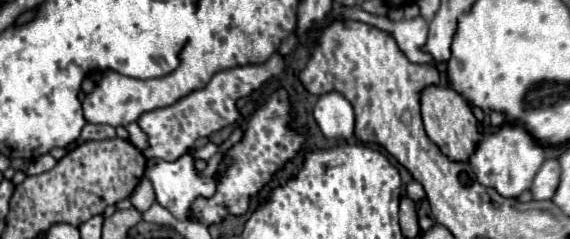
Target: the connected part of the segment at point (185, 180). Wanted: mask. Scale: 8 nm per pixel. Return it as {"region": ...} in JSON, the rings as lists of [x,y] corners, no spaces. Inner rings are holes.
{"region":[[[186,153],[186,155],[182,155],[180,159],[174,159],[174,161],[152,159],[146,165],[144,177],[150,179],[152,185],[154,185],[154,189],[156,189],[156,201],[160,205],[164,205],[180,221],[190,219],[194,215],[192,203],[198,197],[210,199],[216,193],[216,185],[218,185],[218,175],[200,175],[196,171],[196,167],[194,167],[194,155],[192,153]]]}

